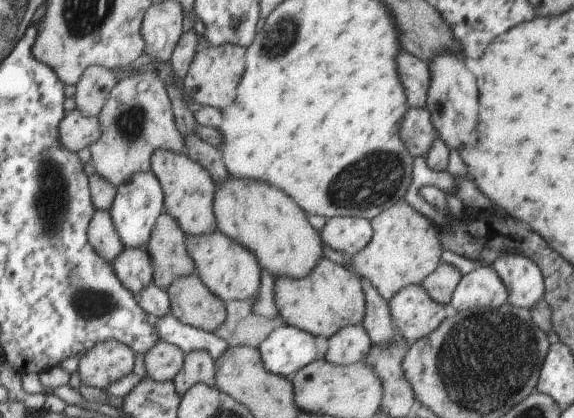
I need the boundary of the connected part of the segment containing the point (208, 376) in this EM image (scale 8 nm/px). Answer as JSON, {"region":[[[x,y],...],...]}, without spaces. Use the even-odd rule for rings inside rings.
{"region":[[[197,350],[186,354],[185,365],[174,379],[176,390],[183,397],[195,384],[215,385],[213,379],[213,358],[207,350]]]}

